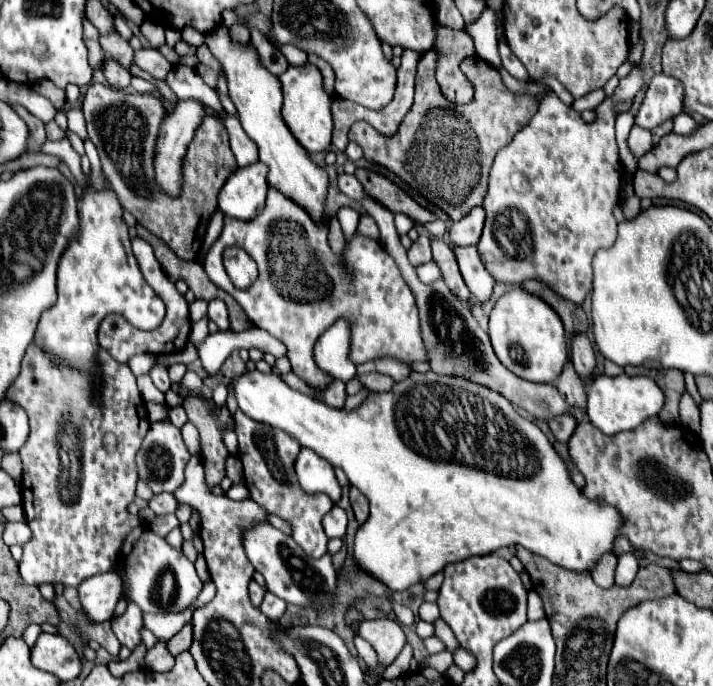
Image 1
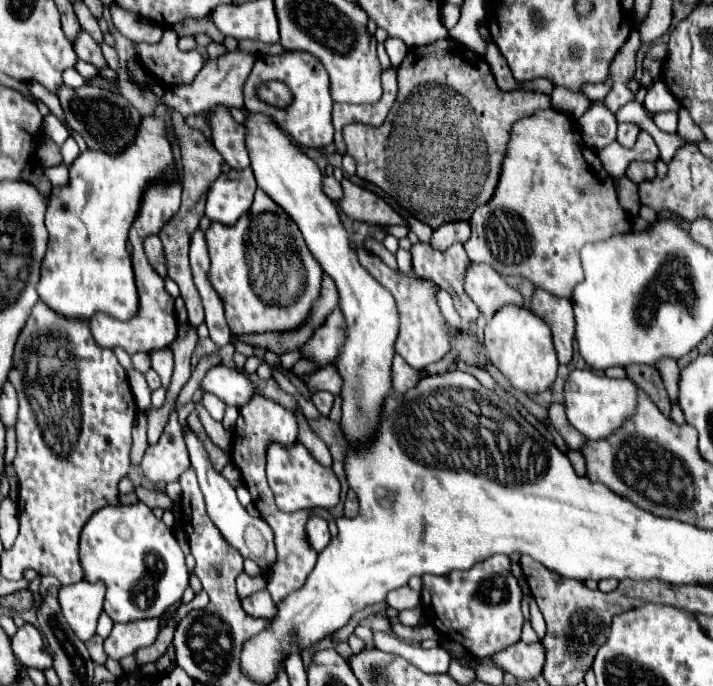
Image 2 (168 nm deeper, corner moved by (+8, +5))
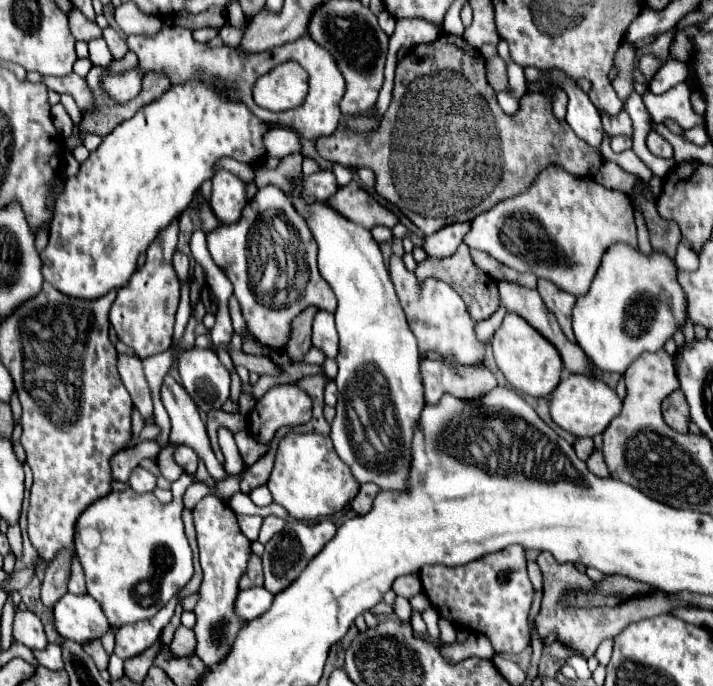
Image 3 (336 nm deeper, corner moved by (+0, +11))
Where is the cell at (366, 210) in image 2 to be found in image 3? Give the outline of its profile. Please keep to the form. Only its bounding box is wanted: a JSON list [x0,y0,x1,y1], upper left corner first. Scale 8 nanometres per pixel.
[328,182,400,230]

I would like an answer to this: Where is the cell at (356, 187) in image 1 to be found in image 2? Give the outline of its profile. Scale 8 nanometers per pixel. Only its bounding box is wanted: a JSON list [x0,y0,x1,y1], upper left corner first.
[322,176,342,200]

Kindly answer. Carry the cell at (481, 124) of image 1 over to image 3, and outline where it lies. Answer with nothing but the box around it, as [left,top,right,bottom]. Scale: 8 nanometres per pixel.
[316,34,604,236]

